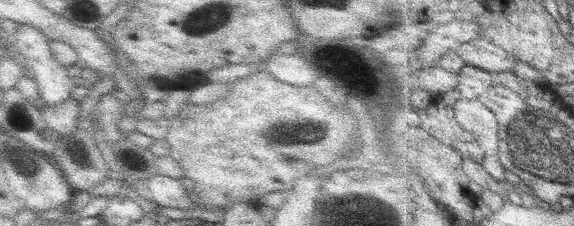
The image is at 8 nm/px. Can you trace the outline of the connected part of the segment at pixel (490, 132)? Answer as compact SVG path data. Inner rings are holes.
M463 101L459 103L457 119L467 131L473 131L477 139L485 145L487 157L483 160L485 171L489 171L499 182L506 182L505 165L499 160L499 141L501 141L501 122L497 119L497 114L493 113L487 105L479 101Z

